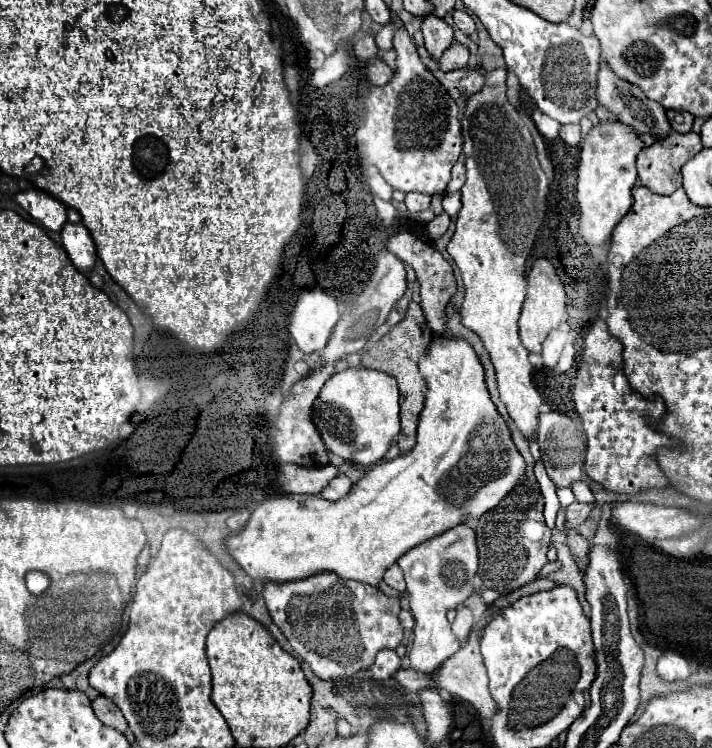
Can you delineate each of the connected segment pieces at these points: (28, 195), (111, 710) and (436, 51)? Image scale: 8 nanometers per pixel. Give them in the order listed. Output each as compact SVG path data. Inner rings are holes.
M32 188L26 192L20 192L14 196L14 200L34 218L38 220L44 228L52 232L60 232L66 224L66 206L56 200L54 196L46 194L44 190Z
M98 696L94 702L92 702L92 708L94 708L94 714L96 718L104 724L104 726L110 726L118 732L124 732L128 728L128 722L126 718L120 714L118 706L114 706L112 700L104 698L104 696Z
M426 16L422 20L422 34L424 34L426 50L436 60L450 46L450 42L454 40L454 30L438 16Z

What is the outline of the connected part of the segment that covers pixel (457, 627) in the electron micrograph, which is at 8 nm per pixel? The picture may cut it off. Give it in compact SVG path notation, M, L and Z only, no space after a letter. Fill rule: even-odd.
M462 606L462 608L458 608L456 620L452 624L452 630L454 630L454 634L456 634L458 640L466 640L470 628L472 628L472 612L466 606Z

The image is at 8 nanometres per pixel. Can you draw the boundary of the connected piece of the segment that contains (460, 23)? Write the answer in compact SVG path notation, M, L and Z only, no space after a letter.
M454 10L454 23L464 34L468 34L468 36L476 32L474 18L470 14L466 14L464 10Z

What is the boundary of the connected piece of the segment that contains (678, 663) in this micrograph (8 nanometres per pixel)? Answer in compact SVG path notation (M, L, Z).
M670 650L664 656L660 656L658 674L664 680L686 680L690 674L690 660Z

